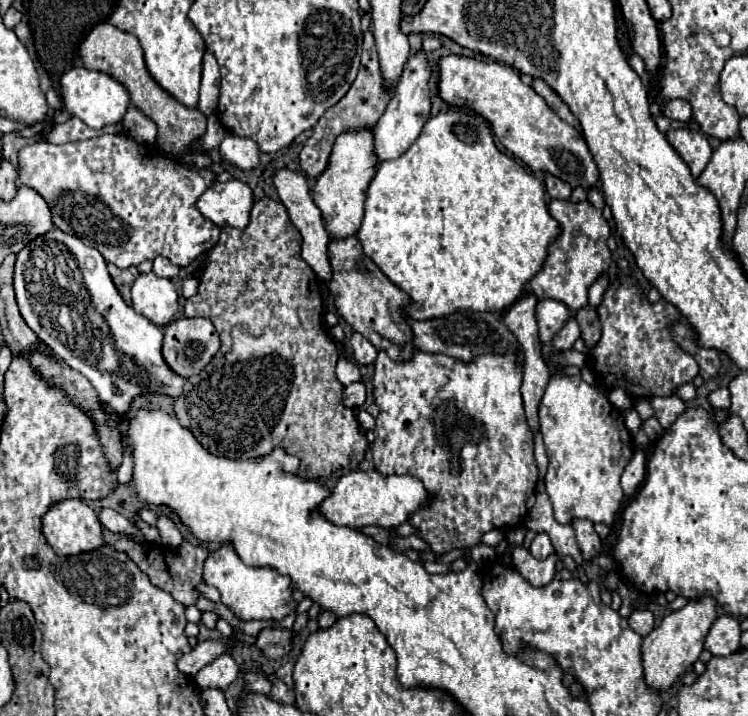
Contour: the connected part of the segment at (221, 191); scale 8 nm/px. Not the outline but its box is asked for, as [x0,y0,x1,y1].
[196,180,254,228]

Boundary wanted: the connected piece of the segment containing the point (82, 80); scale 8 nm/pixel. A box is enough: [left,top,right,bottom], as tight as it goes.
[60,68,130,130]

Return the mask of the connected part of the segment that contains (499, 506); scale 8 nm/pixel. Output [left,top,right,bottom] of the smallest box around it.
[372,350,538,556]

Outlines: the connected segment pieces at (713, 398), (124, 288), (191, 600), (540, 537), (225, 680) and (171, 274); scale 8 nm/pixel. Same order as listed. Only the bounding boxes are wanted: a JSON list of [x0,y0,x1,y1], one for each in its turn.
[[708,386,730,410],[108,264,138,304],[104,530,210,606],[530,532,554,560],[194,654,240,690],[154,256,180,278]]

